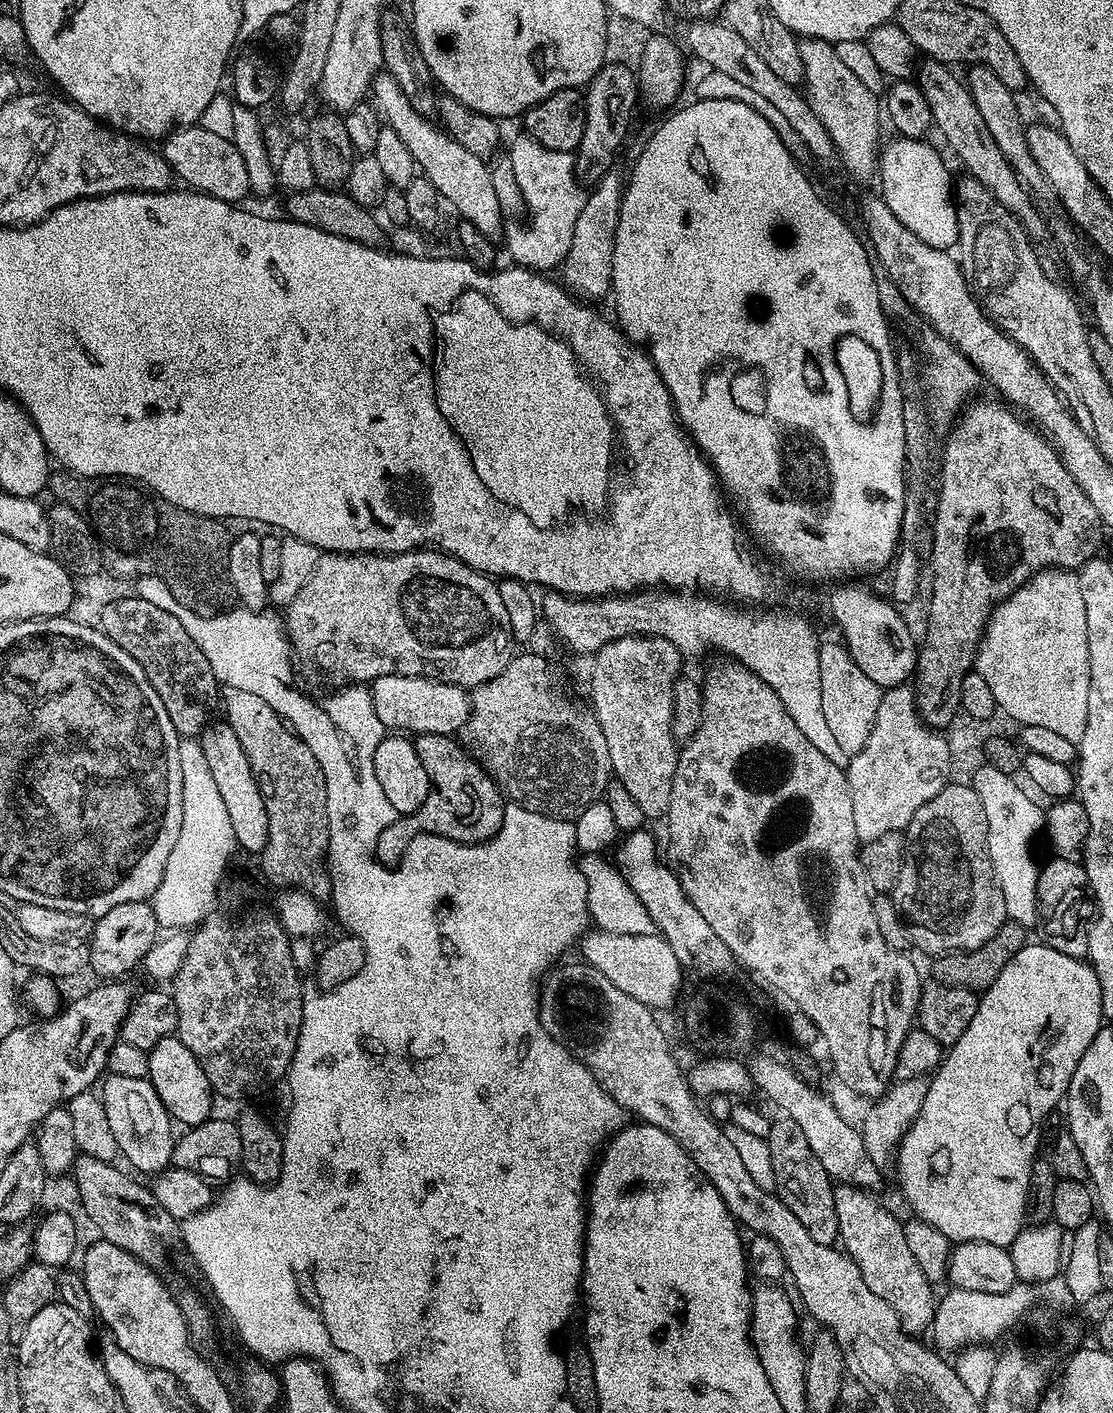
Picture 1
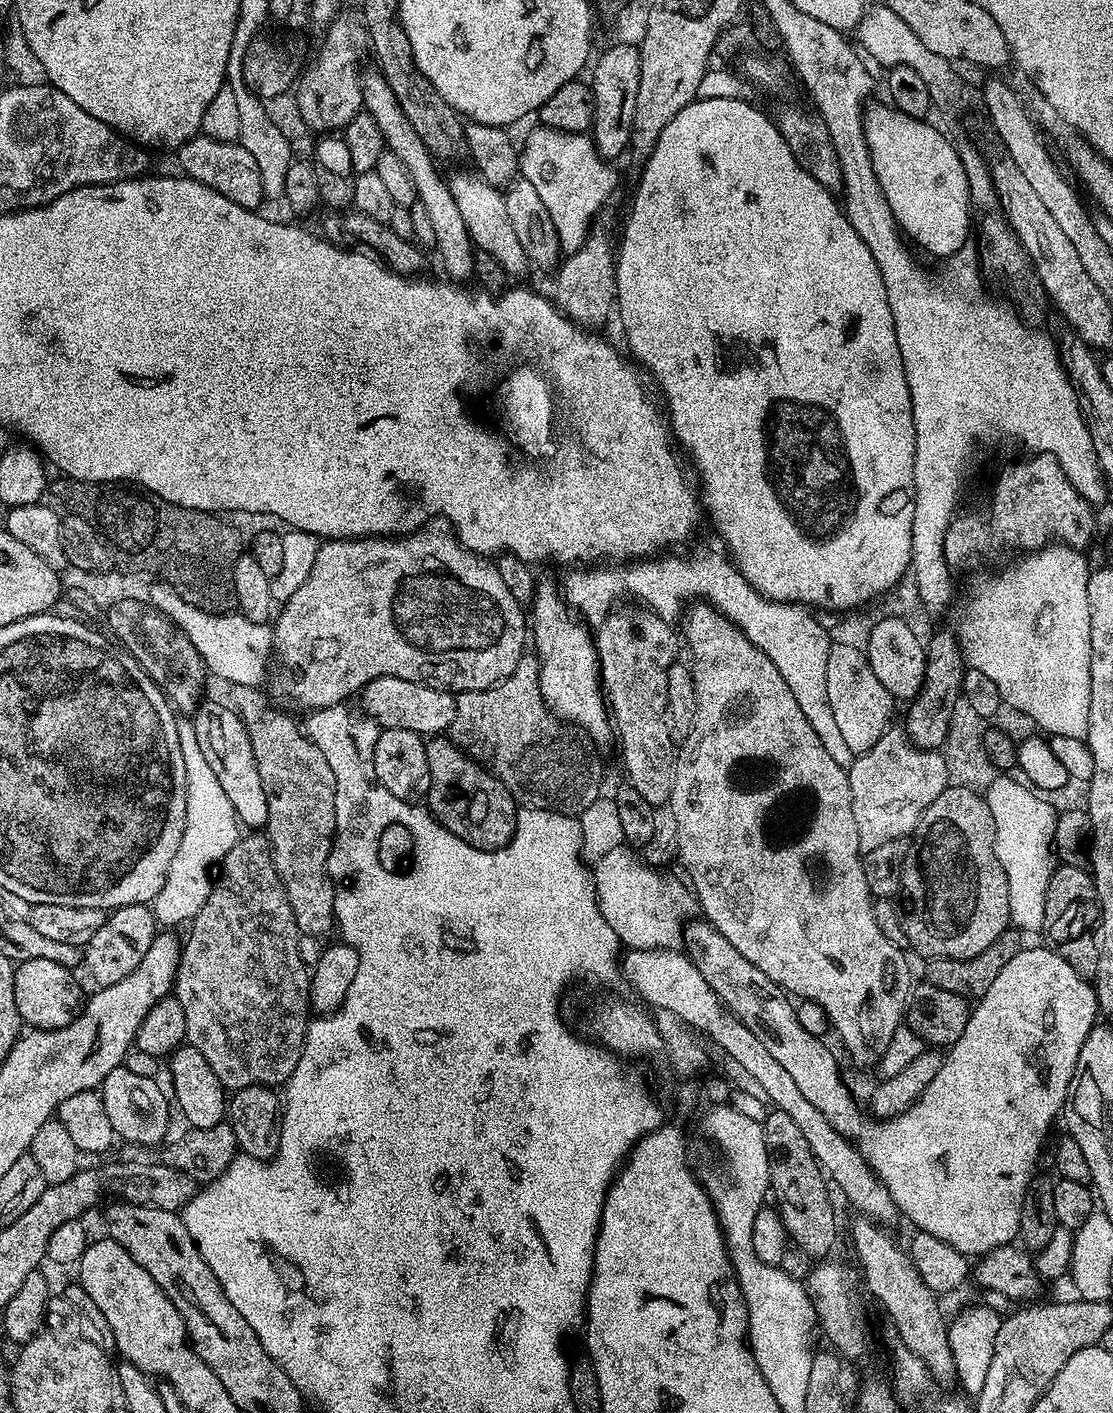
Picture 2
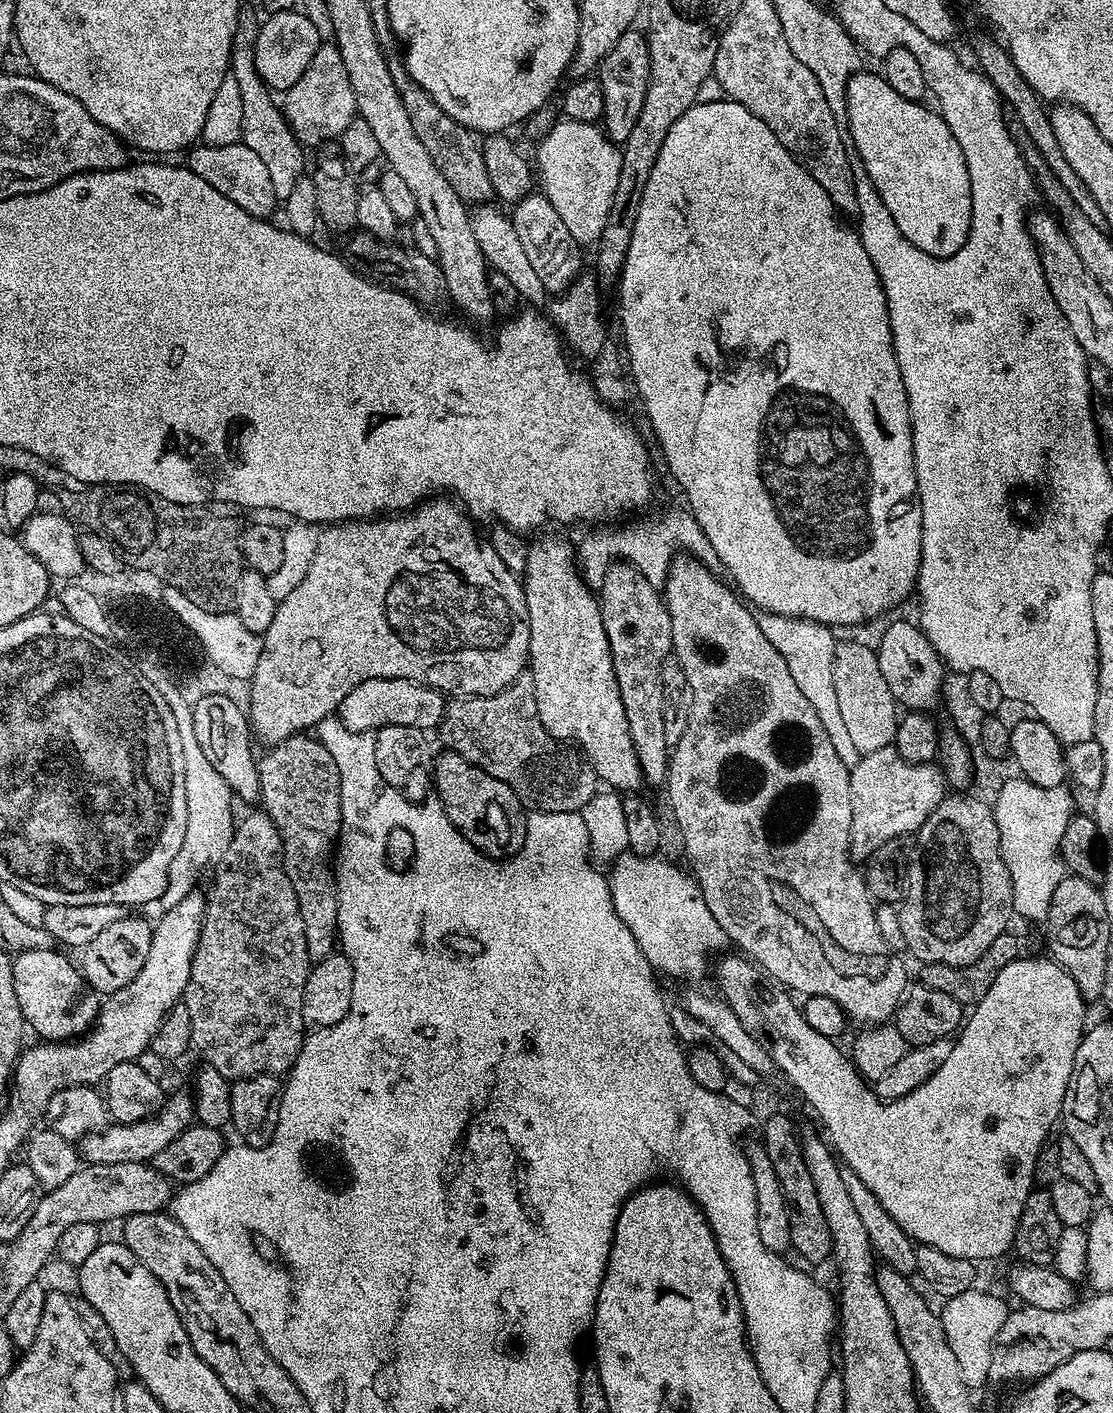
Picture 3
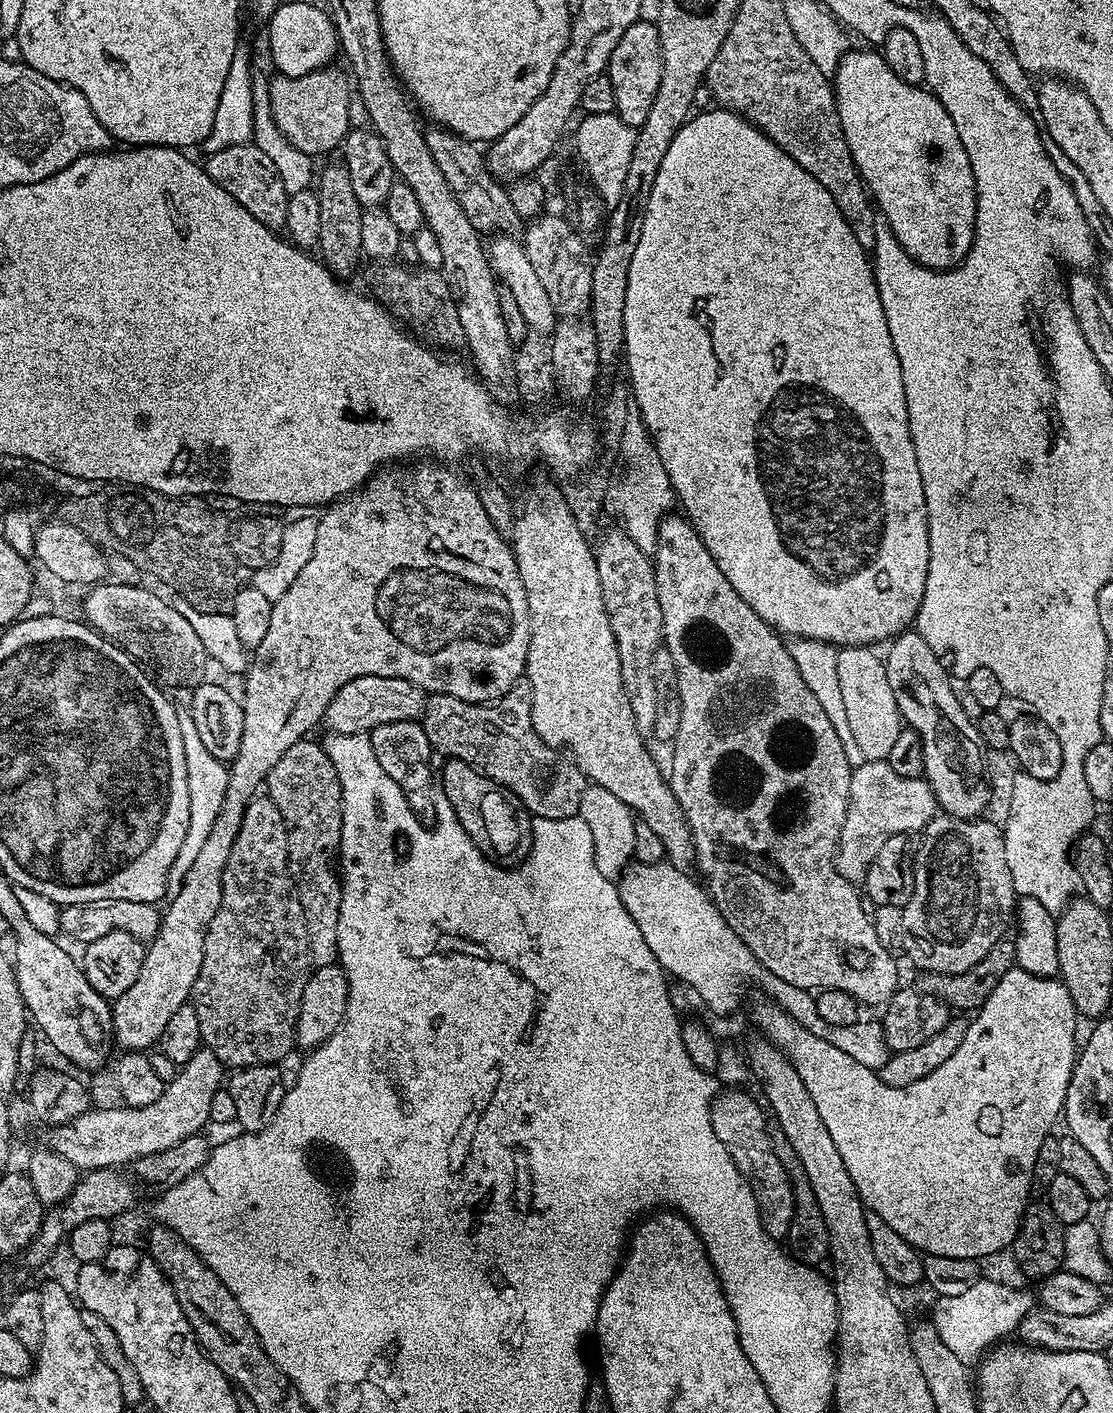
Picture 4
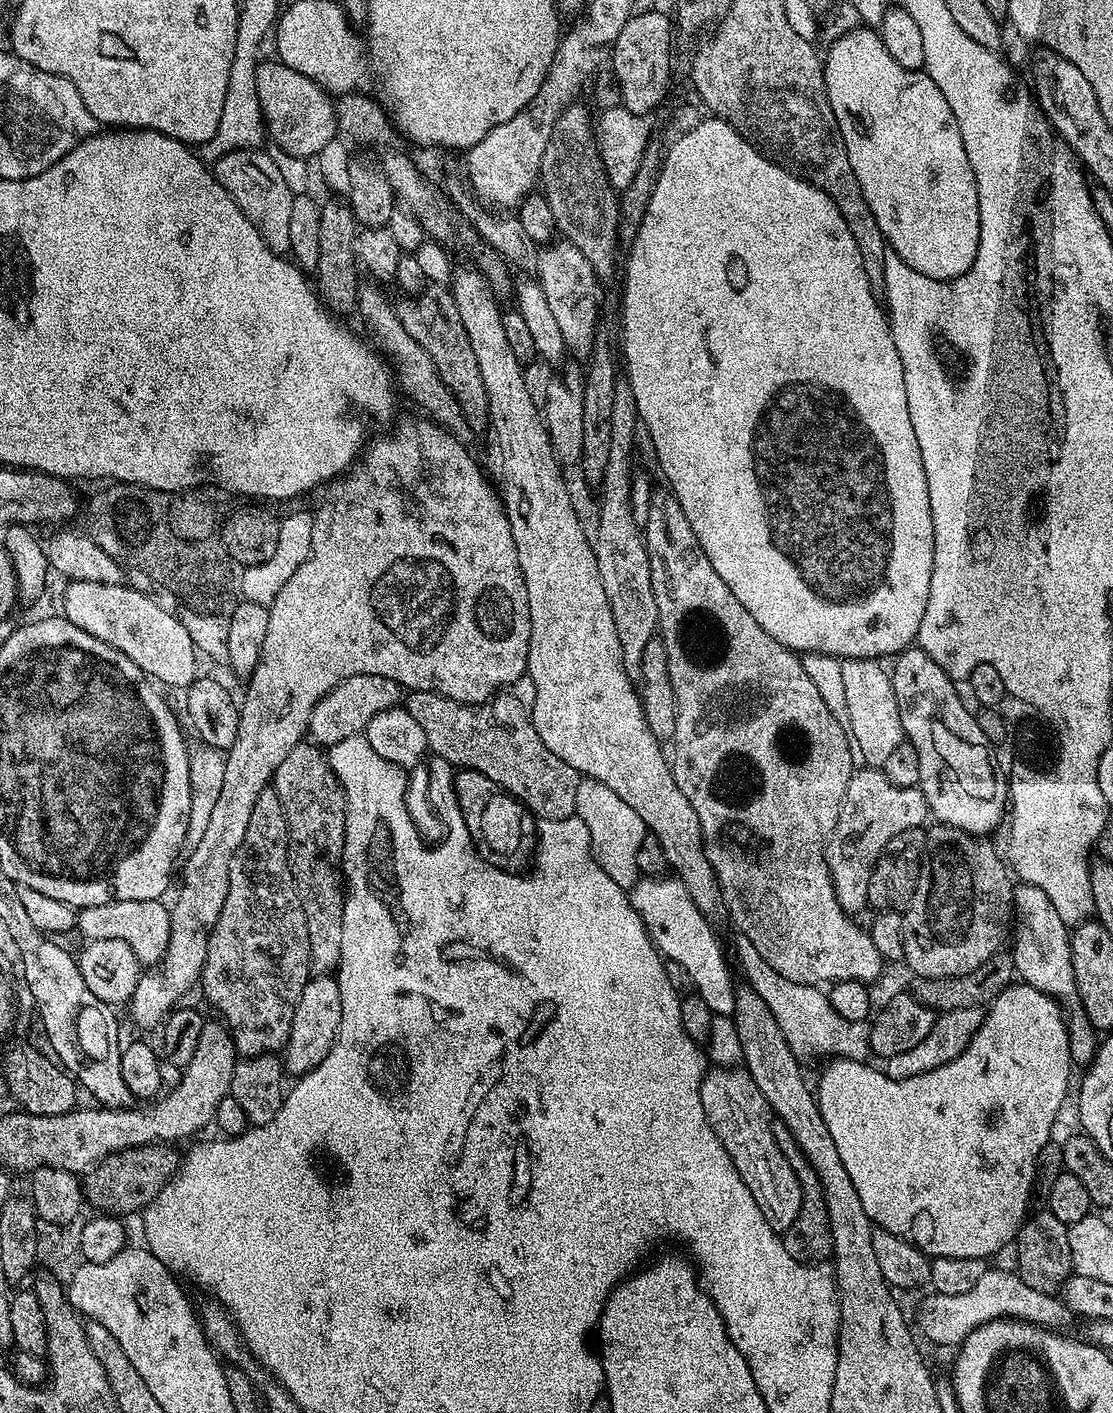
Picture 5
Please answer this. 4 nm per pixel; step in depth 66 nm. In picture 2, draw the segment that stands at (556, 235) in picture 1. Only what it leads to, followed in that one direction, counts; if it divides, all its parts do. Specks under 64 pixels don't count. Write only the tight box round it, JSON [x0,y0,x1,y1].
[518,126,616,253]

